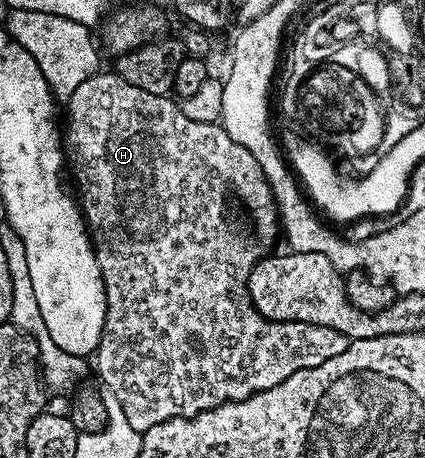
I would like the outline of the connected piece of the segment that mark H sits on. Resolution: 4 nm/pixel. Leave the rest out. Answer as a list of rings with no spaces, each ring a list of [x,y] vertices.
[[[105,69],[99,70],[97,74],[81,82],[70,99],[65,100],[64,107],[67,115],[66,123],[64,119],[64,159],[68,164],[69,174],[71,171],[75,181],[78,182],[76,195],[80,200],[82,217],[86,220],[86,230],[94,245],[96,261],[106,290],[104,329],[96,352],[98,375],[102,378],[101,386],[115,394],[120,401],[127,428],[144,432],[152,429],[152,425],[160,425],[169,419],[176,417],[191,419],[201,411],[247,399],[250,395],[260,393],[264,389],[272,389],[272,385],[280,385],[280,381],[292,377],[292,373],[316,365],[324,365],[324,361],[332,361],[332,357],[340,357],[340,353],[348,349],[350,338],[336,329],[296,321],[277,323],[263,317],[252,305],[250,295],[246,292],[246,282],[250,270],[260,258],[260,252],[256,244],[249,243],[244,236],[237,235],[230,228],[230,223],[226,220],[226,194],[229,191],[238,194],[239,201],[250,210],[250,215],[254,218],[254,227],[258,230],[259,237],[266,243],[272,242],[277,235],[279,238],[280,212],[276,206],[274,193],[270,189],[270,183],[266,180],[266,174],[260,169],[256,157],[252,157],[252,153],[244,149],[244,145],[232,141],[232,137],[228,137],[228,133],[222,126],[218,123],[191,121],[188,117],[184,117],[181,106],[170,95],[148,93],[124,81],[124,77],[120,77],[113,70],[105,71]]]

